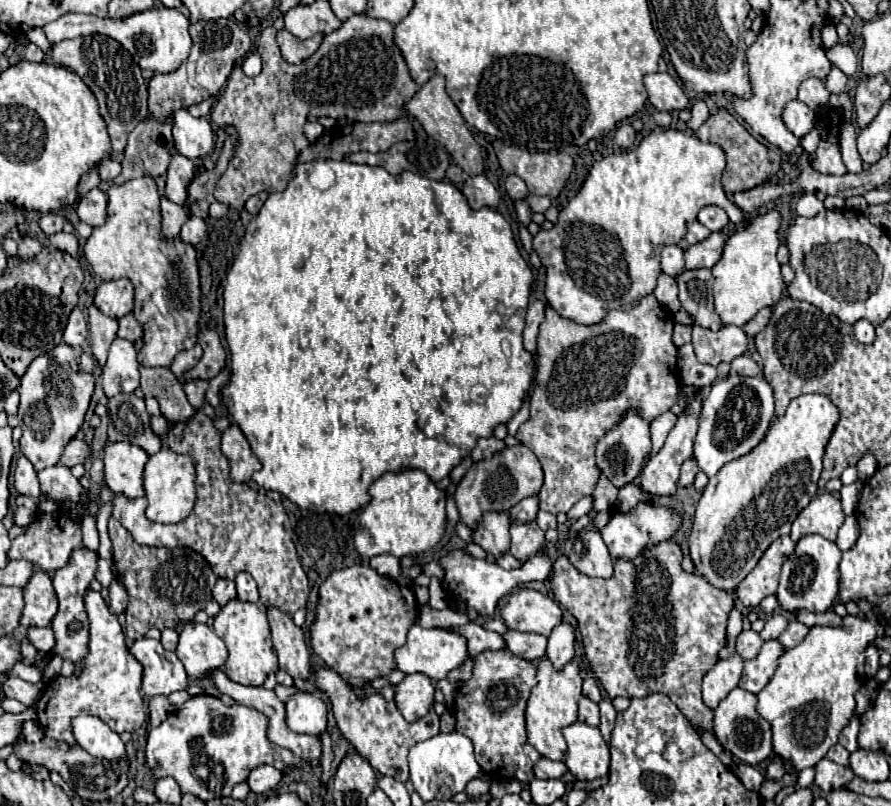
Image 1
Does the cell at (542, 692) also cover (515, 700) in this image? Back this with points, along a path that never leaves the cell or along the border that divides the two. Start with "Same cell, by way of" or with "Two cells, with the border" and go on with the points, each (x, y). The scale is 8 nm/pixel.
Two cells, with the border (536, 663), (537, 684), (531, 689), (525, 709), (525, 719), (527, 741), (542, 756)

